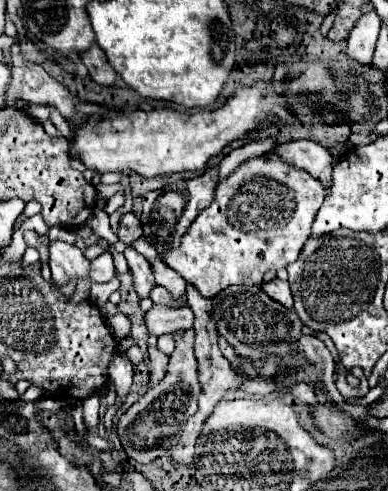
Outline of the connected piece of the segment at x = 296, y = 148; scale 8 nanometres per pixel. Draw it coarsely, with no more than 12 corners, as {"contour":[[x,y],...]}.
{"contour":[[313,140],[277,146],[279,156],[331,186],[333,158]]}

